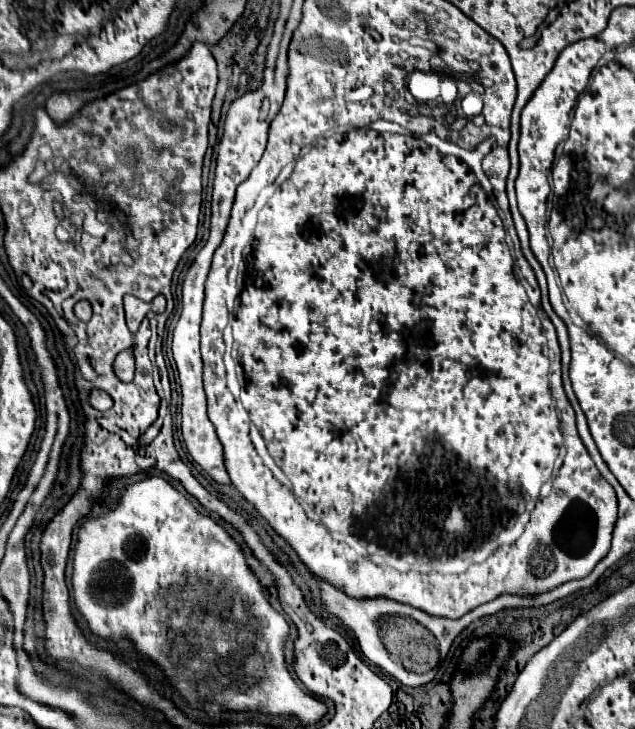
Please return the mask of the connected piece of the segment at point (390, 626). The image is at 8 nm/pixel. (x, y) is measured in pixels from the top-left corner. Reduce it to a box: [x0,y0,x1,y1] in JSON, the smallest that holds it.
[313,575,525,687]

